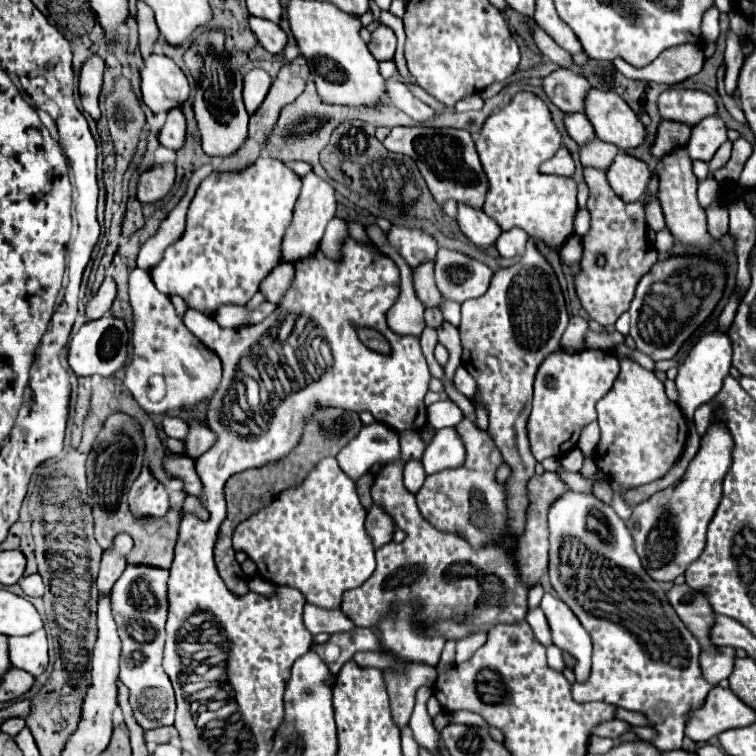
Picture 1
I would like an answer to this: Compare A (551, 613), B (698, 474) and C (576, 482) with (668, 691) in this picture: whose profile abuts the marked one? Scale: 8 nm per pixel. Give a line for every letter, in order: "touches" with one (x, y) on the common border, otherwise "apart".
A: touches (585, 629)
B: touches (638, 555)
C: touches (579, 491)

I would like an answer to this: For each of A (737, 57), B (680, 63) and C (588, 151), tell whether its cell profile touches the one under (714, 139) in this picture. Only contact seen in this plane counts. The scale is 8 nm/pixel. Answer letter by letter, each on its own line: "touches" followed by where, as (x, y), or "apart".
A: apart
B: apart
C: apart

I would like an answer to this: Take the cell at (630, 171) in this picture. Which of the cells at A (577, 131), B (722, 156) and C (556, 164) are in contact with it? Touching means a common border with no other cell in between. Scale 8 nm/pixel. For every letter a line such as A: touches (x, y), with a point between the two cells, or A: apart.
A: apart
B: apart
C: apart

